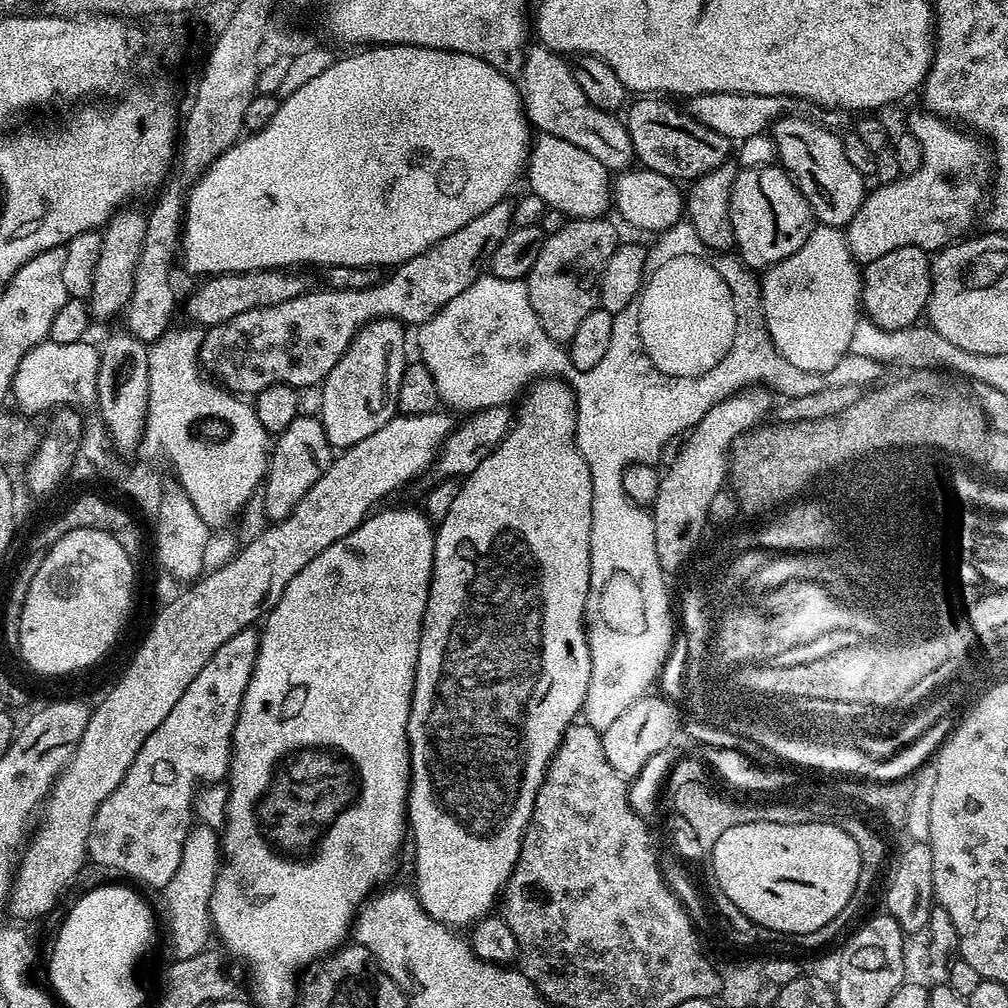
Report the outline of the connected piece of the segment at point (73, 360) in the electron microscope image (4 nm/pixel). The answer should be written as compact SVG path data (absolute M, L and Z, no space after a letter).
M46 339L32 347L20 362L12 380L11 397L23 414L40 414L52 406L70 407L80 412L97 409L97 378L100 351L90 340L55 343Z

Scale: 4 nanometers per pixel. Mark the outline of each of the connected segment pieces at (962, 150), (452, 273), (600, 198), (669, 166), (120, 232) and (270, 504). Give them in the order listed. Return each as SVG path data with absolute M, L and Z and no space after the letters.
M916 110L916 120L924 120L924 132L928 132L928 164L922 162L914 182L895 185L896 204L866 202L846 226L852 256L861 265L906 246L922 248L929 254L947 248L969 231L976 211L978 216L985 203L994 172L989 149L971 131L927 110Z
M511 199L499 200L478 218L470 218L462 230L446 234L422 254L395 265L384 281L371 283L368 288L309 290L303 296L290 298L290 302L246 310L238 318L211 325L204 333L198 357L203 371L233 394L255 394L271 384L288 384L297 390L311 384L323 385L352 339L371 320L399 320L405 326L425 324L450 298L458 298L466 286L474 283L485 271L494 250L498 250L498 242L513 229L512 205Z
M547 134L535 137L528 154L526 180L527 176L530 191L538 194L545 206L564 212L568 218L595 220L603 217L613 203L613 181L608 168L586 150L562 142L562 138Z
M636 98L626 108L630 142L634 146L636 160L645 169L675 182L691 182L705 176L710 170L729 163L734 152L733 141L696 121L687 111L680 109L679 112L674 105L667 104L664 100L667 99Z
M126 206L119 209L108 220L101 231L102 249L98 256L97 269L94 270L94 281L89 296L89 313L93 319L106 320L116 317L127 307L133 294L134 271L141 258L142 242L146 236L147 215Z
M301 414L296 416L294 422L290 422L290 426L286 426L286 430L275 437L270 448L268 471L262 481L265 488L265 514L267 519L275 522L289 516L294 510L294 506L298 506L298 502L302 502L306 490L310 490L310 486L314 486L314 482L318 482L318 478L322 478L322 474L333 459L334 445L326 438L324 423L315 415Z

